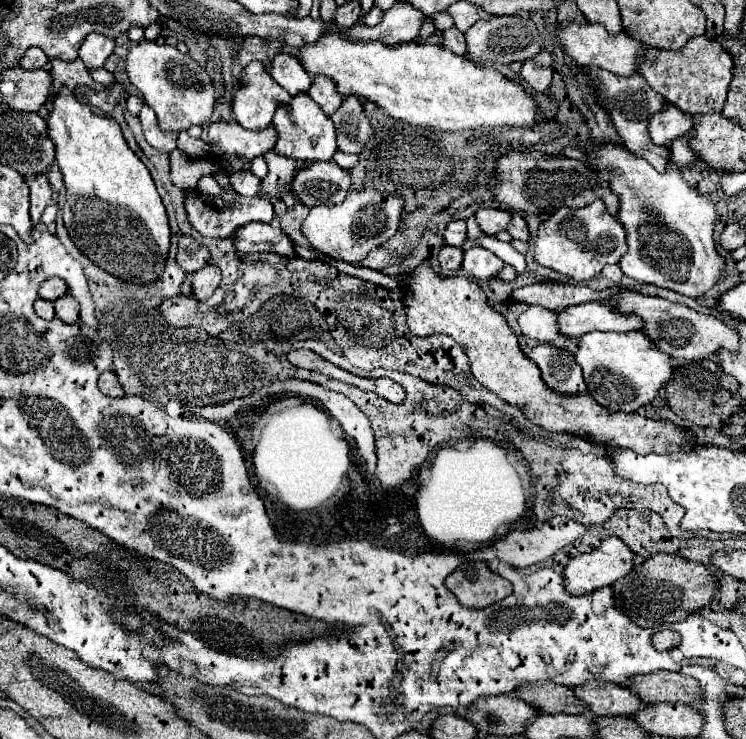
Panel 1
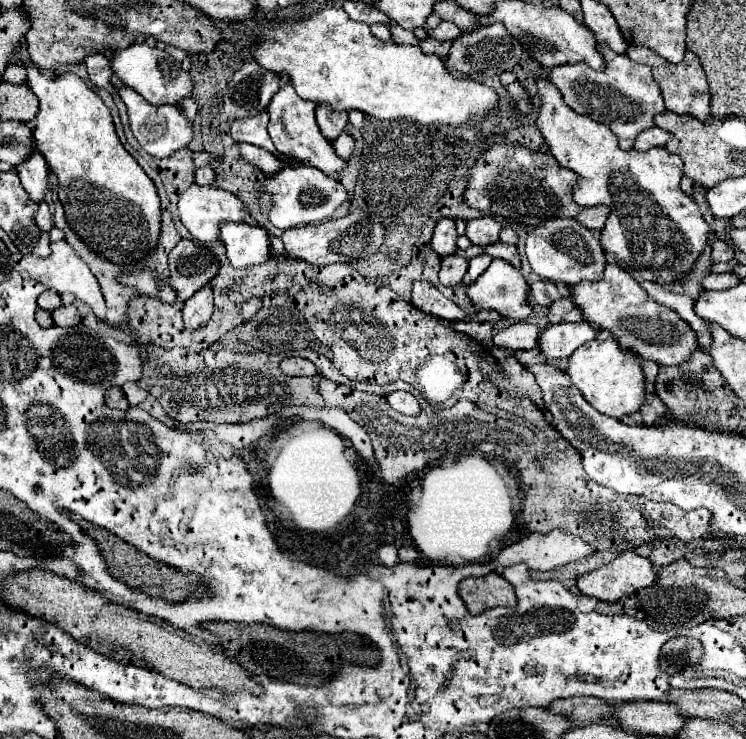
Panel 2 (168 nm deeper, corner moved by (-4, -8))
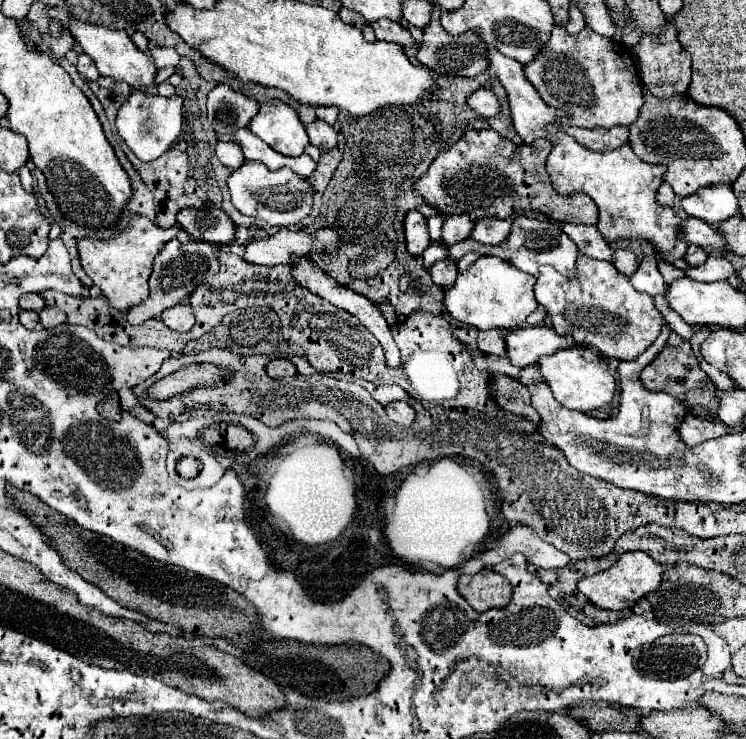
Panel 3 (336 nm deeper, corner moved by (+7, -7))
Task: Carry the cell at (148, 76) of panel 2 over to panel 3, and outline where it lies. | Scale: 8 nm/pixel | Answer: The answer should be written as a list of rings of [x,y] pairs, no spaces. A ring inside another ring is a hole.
[[[73,17],[69,23],[69,31],[71,31],[73,39],[81,45],[83,53],[87,53],[95,61],[101,75],[111,77],[115,81],[125,81],[135,89],[145,87],[145,85],[153,85],[155,73],[157,73],[153,57],[149,53],[139,51],[125,31],[115,31],[115,29],[105,27],[105,25],[91,25],[91,23],[73,19]]]

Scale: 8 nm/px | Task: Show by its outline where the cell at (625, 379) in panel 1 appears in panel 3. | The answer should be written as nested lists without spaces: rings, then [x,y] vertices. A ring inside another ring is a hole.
[[[571,347],[571,349],[561,349],[553,355],[543,355],[537,361],[537,365],[543,381],[549,385],[555,399],[567,409],[577,409],[587,413],[603,405],[609,405],[615,395],[615,379],[609,373],[605,359],[587,347]]]

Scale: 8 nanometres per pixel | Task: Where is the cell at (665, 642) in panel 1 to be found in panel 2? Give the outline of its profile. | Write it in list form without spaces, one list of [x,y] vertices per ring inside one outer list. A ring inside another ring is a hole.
[[[678,636],[668,640],[660,652],[660,668],[668,674],[682,672],[688,666],[694,666],[700,660],[702,646],[694,638]]]

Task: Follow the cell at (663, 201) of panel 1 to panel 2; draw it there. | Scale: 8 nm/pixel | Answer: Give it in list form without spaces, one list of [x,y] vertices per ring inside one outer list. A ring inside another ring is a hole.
[[[538,80],[538,88],[542,94],[538,128],[552,156],[580,176],[580,182],[574,186],[574,200],[580,206],[606,204],[612,208],[602,230],[602,248],[624,262],[626,270],[636,270],[650,282],[670,284],[688,276],[706,248],[710,224],[704,220],[694,198],[680,188],[684,174],[680,156],[670,154],[666,148],[624,152],[604,124],[566,108],[552,82]]]

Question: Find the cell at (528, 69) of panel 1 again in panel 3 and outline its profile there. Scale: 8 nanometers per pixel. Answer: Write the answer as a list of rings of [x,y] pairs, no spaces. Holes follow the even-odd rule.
[[[489,89],[473,91],[473,95],[467,99],[467,105],[481,117],[495,117],[499,113],[499,101]]]

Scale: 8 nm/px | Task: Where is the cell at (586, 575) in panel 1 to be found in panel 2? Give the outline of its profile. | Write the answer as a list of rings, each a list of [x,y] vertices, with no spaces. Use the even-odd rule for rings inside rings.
[[[626,550],[618,554],[618,558],[614,558],[610,564],[580,576],[576,586],[586,596],[616,602],[640,588],[652,586],[654,580],[656,572],[652,572],[652,562]]]

